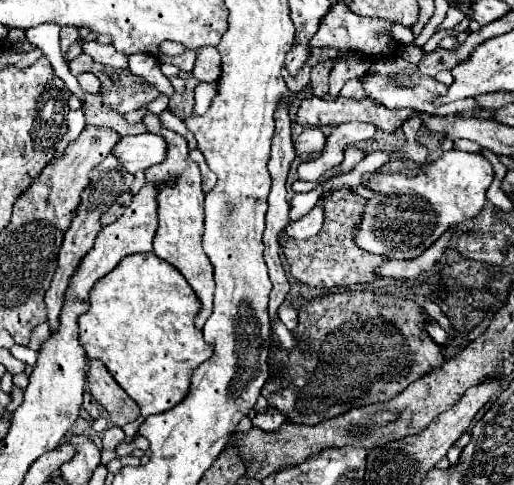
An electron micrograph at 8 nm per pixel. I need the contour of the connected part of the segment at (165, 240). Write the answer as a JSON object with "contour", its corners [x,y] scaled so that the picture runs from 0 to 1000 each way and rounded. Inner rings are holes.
{"contour":[[[286,231],[278,243],[282,260],[290,272],[313,276],[325,293],[325,309],[329,309],[329,326],[305,342],[294,342],[290,351],[282,351],[282,367],[290,379],[309,379],[309,474],[298,491],[298,520],[317,532],[321,540],[337,544],[368,581],[368,590],[375,594],[375,602],[383,606],[387,623],[391,623],[391,639],[379,656],[379,672],[391,680],[399,660],[411,652],[411,631],[414,631],[414,548],[403,532],[403,524],[395,520],[391,507],[391,487],[395,487],[395,392],[391,392],[391,359],[387,359],[387,342],[368,326],[368,305],[356,280],[321,268],[309,252],[305,235]],[[344,363],[344,375],[337,384],[325,384],[321,371]]]}

